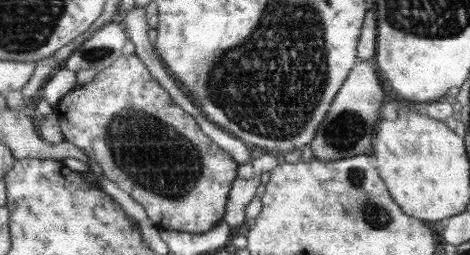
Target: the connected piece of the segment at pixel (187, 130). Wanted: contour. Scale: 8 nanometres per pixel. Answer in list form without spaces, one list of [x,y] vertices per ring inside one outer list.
[[[137,54],[122,55],[109,67],[98,72],[91,82],[73,88],[61,98],[61,101],[59,101],[55,108],[55,112],[57,119],[59,119],[60,130],[64,135],[64,139],[82,149],[89,158],[95,159],[99,167],[103,169],[104,176],[113,181],[113,183],[116,183],[117,187],[129,193],[139,205],[142,205],[148,218],[153,223],[156,223],[159,228],[200,234],[209,231],[215,224],[224,219],[225,206],[227,205],[233,180],[237,177],[238,164],[226,151],[223,151],[222,147],[211,141],[211,138],[201,131],[196,119],[192,115],[183,111],[171,99],[167,91],[153,79],[150,71],[145,67],[145,64],[139,59]]]

